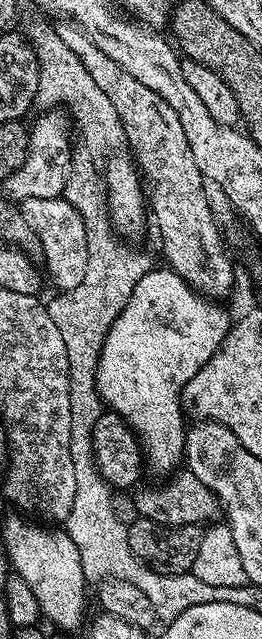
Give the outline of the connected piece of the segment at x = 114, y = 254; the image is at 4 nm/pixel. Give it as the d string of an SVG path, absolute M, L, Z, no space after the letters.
M52 25L39 27L31 34L31 41L39 64L36 105L45 106L41 108L64 108L75 123L73 161L69 164L63 197L71 208L75 208L75 212L79 212L79 216L83 216L83 228L87 232L87 272L83 275L83 284L74 290L58 293L58 298L48 303L51 320L55 320L55 328L59 328L63 345L67 348L71 388L71 465L75 472L75 504L71 504L71 512L65 517L63 529L79 550L86 583L97 584L106 578L118 578L127 584L135 584L135 588L139 588L139 592L151 600L162 623L172 622L195 604L240 604L241 586L215 588L211 584L203 584L203 580L191 572L160 574L144 566L131 552L127 544L127 529L117 519L117 510L113 507L114 491L97 471L91 432L95 428L95 420L99 420L103 413L103 403L97 391L99 356L111 324L115 324L119 312L123 312L127 300L131 300L135 284L143 280L146 272L154 269L155 262L151 255L132 250L129 247L132 245L122 241L109 218L109 196L105 193L103 173L107 165L105 156L112 146L126 145L127 142L119 112L115 112L115 104L106 102L105 94L99 84L95 84L91 72L87 72L79 56L75 56L75 52L71 52L71 48L59 40Z

